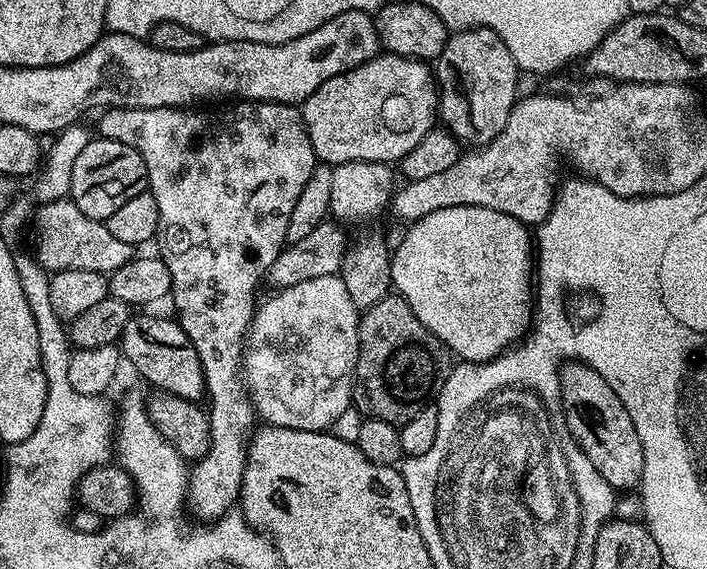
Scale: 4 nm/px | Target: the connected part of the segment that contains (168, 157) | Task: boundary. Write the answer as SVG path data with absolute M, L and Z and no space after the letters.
M236 102L231 106L224 106L221 112L204 112L208 110L193 110L192 108L108 108L100 120L99 135L106 140L117 140L126 146L136 148L142 154L142 162L146 162L148 175L147 191L151 192L154 202L158 202L158 256L164 260L172 275L170 301L176 307L175 315L178 323L190 339L194 350L198 350L198 362L202 362L204 375L204 391L206 393L206 411L210 422L210 446L200 460L191 465L188 474L188 495L186 504L205 521L212 522L231 511L240 499L240 487L244 477L244 467L248 465L248 442L250 433L257 427L258 417L252 398L248 395L248 387L244 385L242 365L244 363L244 341L248 339L248 327L252 325L252 316L256 313L256 287L267 277L270 266L278 258L286 244L286 226L290 223L290 213L298 202L298 194L306 187L310 174L314 174L317 166L316 155L310 146L308 129L304 126L304 117L299 107L290 104L262 104L259 102Z

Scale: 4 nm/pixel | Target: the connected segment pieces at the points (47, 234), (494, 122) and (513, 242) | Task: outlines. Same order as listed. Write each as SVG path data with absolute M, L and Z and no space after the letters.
M70 198L40 204L35 209L36 232L40 235L38 261L45 272L55 274L66 270L90 270L101 274L111 274L125 266L134 257L133 245L121 242L110 234L103 220L86 218L82 210Z
M468 28L465 32L452 32L442 54L434 61L434 75L438 93L439 123L447 128L457 141L465 145L472 144L468 146L483 146L489 144L494 138L498 138L498 134L502 134L518 99L516 87L520 84L522 73L516 67L514 54L506 50L506 42L502 42L502 38L494 34L494 30Z
M450 206L446 210L434 210L434 214L426 214L426 218L415 221L409 228L412 229L401 238L396 252L394 248L390 256L392 287L408 303L410 310L414 310L418 322L422 322L422 326L426 326L430 334L442 341L453 357L470 364L481 364L523 341L534 315L534 240L530 235L529 225L510 214L502 214L498 210L482 206Z

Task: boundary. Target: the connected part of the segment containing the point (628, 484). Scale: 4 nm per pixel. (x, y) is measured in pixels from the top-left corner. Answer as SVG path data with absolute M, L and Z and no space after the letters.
M565 367L558 376L560 398L570 434L576 440L576 445L583 448L586 458L594 462L594 470L606 478L612 489L635 489L642 478L640 442L622 398L610 390L606 378L602 378L593 368L572 367L576 368Z

